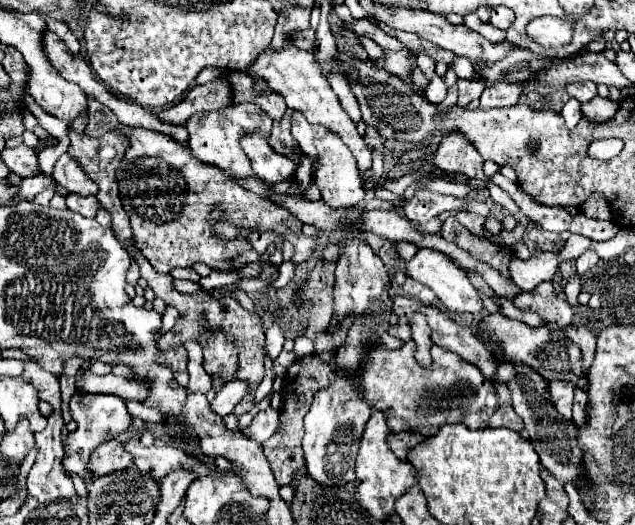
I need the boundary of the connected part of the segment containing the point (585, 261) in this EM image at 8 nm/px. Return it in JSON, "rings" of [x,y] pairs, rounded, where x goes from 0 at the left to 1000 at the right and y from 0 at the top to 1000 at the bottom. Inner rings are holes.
{"rings":[[[923,478],[910,497],[907,497],[907,512],[913,524],[920,524],[920,516],[926,516],[945,490],[935,478]]]}

